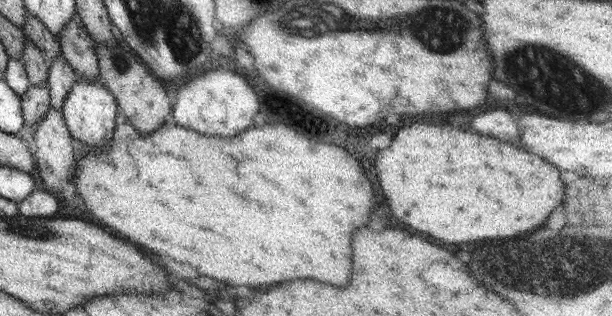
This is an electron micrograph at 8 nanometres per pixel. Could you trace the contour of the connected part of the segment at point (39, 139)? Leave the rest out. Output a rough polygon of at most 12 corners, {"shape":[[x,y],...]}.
{"shape":[[51,106],[27,139],[40,178],[60,190],[76,171],[74,139]]}

